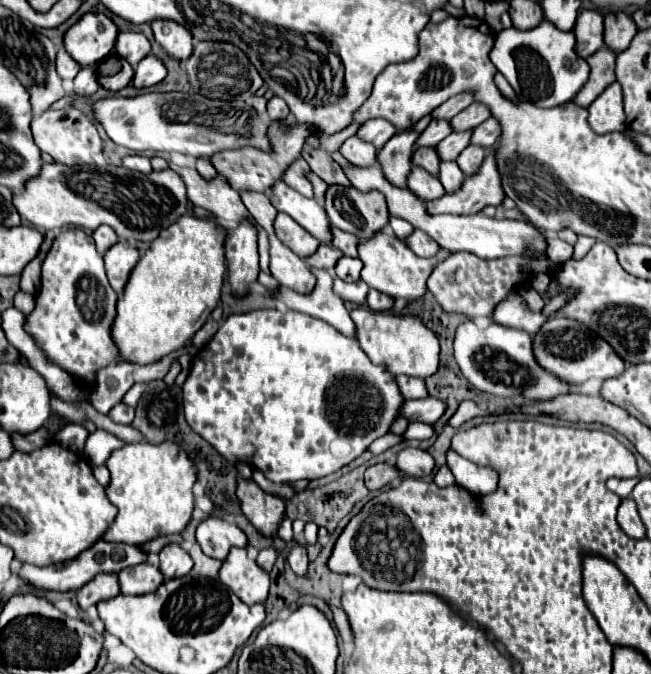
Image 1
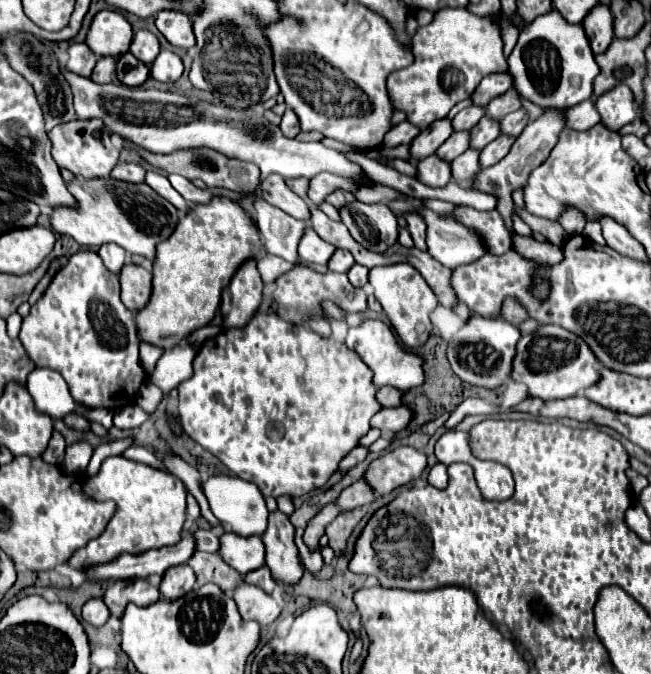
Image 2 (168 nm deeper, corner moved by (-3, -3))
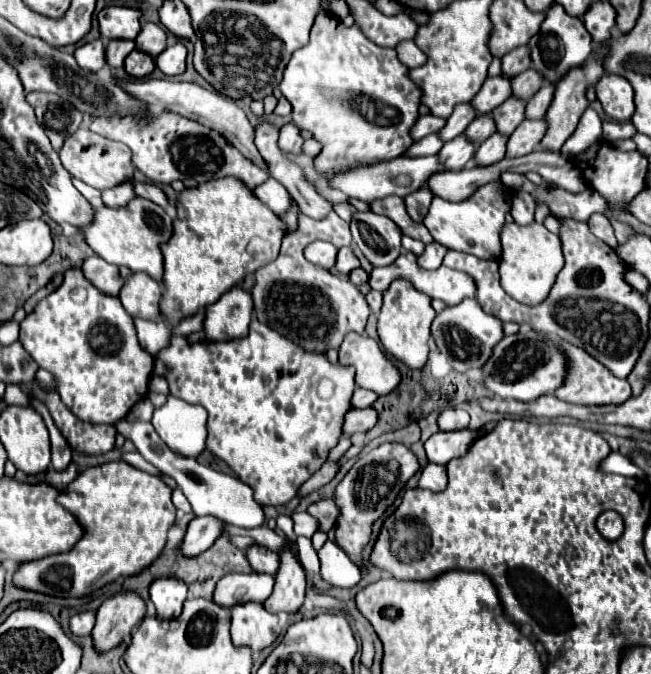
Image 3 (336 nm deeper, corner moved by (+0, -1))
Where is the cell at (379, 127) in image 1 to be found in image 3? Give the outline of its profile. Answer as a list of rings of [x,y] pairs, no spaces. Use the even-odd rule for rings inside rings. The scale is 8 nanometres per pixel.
[[[421,116],[417,120],[417,124],[413,126],[411,134],[413,134],[413,140],[421,140],[425,138],[427,134],[435,134],[439,132],[443,126],[445,126],[445,118],[439,118],[439,116]]]

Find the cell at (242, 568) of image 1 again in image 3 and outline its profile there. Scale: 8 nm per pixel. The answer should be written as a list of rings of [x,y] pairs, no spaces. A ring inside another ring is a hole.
[[[261,602],[241,604],[231,610],[231,638],[235,646],[247,646],[251,652],[261,652],[271,646],[279,634],[279,618],[269,614]]]

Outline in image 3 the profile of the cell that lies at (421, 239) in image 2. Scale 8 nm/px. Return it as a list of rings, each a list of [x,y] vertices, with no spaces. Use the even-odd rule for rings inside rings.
[[[427,186],[421,188],[421,190],[417,190],[417,192],[413,192],[413,194],[409,194],[409,196],[405,196],[405,204],[407,204],[409,216],[411,216],[413,220],[423,222],[427,210],[429,210],[429,206],[431,206],[433,196],[435,196],[435,194],[433,194],[431,188],[427,188]]]

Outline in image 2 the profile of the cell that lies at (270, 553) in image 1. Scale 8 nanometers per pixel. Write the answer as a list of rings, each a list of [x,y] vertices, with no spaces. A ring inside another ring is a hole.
[[[260,566],[258,570],[252,570],[244,576],[244,580],[248,580],[248,584],[254,584],[254,586],[260,586],[264,588],[264,592],[272,594],[274,586],[276,586],[276,580],[272,578],[272,572],[268,566]]]

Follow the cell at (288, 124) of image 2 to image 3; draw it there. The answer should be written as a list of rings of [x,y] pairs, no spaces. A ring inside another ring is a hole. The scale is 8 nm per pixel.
[[[287,124],[287,126],[281,128],[279,148],[281,148],[285,154],[289,154],[289,156],[293,156],[293,158],[301,156],[301,144],[303,144],[303,138],[299,136],[299,128],[297,128],[295,124]]]

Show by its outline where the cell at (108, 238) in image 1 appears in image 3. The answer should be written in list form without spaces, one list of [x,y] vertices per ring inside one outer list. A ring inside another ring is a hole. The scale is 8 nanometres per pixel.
[[[91,256],[81,266],[83,276],[103,294],[107,296],[119,296],[119,290],[123,286],[123,278],[119,276],[119,268],[105,262],[99,256]]]

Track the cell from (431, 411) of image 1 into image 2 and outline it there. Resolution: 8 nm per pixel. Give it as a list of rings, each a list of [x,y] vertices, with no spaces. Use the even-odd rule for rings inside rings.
[[[404,404],[398,406],[398,408],[382,408],[382,410],[372,418],[372,426],[380,428],[382,432],[392,432],[392,434],[396,434],[396,432],[404,430],[404,428],[410,424],[412,418],[414,418],[412,410],[410,410],[408,406],[404,406]]]

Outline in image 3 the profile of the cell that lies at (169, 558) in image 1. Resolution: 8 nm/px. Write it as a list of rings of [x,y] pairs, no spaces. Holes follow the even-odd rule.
[[[171,576],[171,578],[155,580],[149,588],[149,594],[151,594],[151,602],[157,608],[157,618],[173,620],[183,610],[187,590],[185,590],[185,582]]]

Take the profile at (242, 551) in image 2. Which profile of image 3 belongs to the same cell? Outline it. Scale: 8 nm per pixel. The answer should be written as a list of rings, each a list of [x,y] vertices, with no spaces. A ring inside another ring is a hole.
[[[253,546],[247,550],[249,554],[249,564],[253,564],[255,572],[263,572],[263,574],[271,574],[275,576],[279,570],[279,554],[263,548],[263,546]]]

